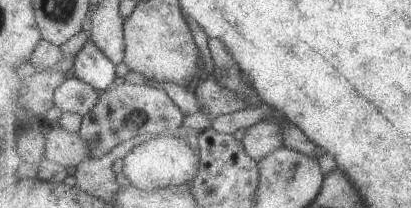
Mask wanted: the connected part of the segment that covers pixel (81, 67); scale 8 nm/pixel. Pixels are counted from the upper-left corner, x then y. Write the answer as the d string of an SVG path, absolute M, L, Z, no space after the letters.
M92 34L88 38L76 55L74 72L95 89L104 90L116 80L116 64L92 39Z

